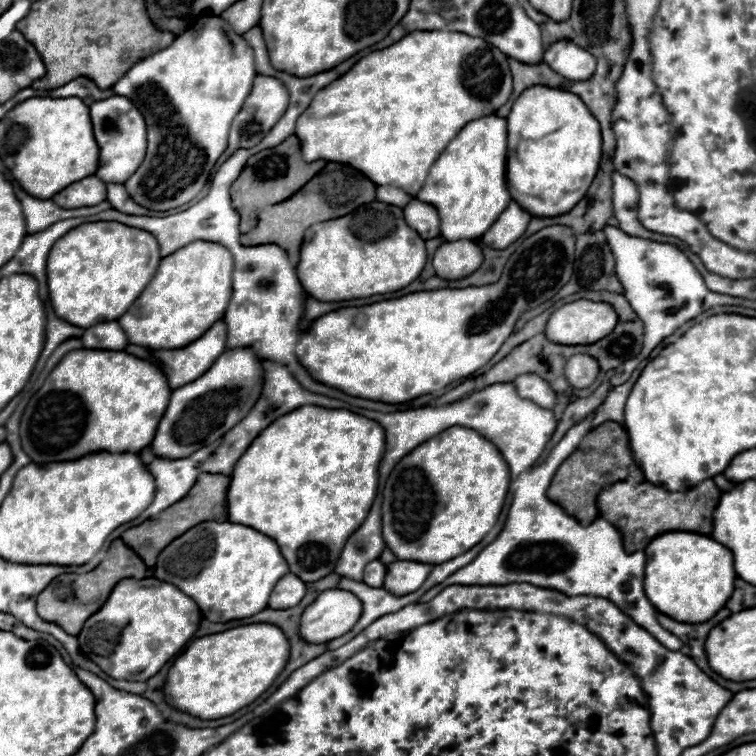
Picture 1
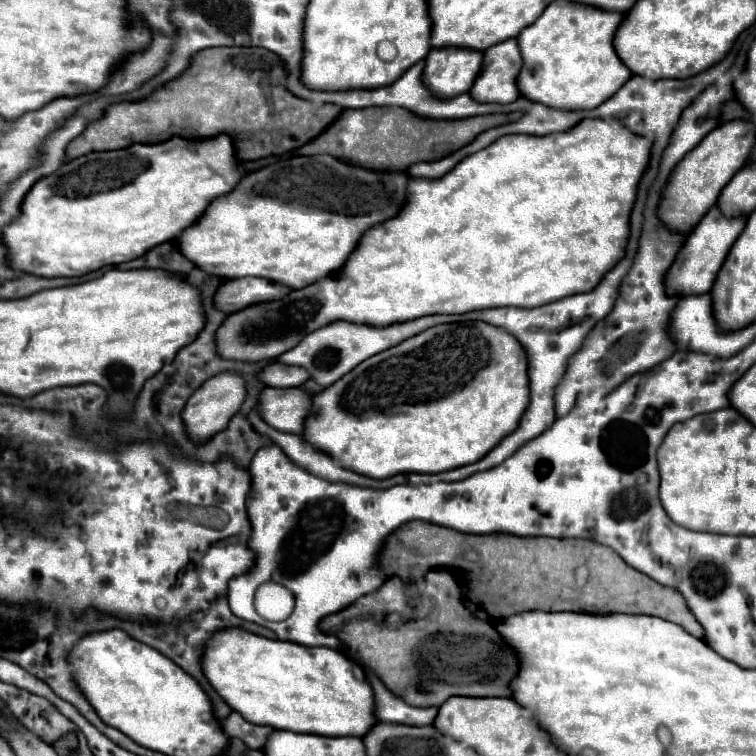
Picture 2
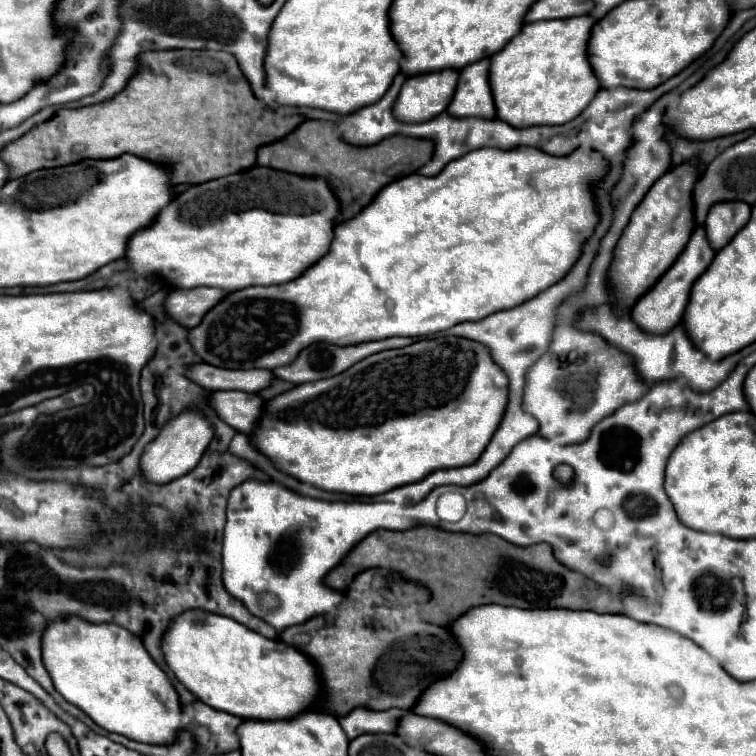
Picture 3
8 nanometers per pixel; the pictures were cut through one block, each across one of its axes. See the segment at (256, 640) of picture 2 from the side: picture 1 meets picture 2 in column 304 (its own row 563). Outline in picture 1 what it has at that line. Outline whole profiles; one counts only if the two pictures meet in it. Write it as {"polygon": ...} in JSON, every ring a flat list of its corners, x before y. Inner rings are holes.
{"polygon":[[666,532,646,546,646,574,644,592,652,606,674,618,676,622,698,624,710,620,730,598,734,590,732,552,708,536,694,532]]}

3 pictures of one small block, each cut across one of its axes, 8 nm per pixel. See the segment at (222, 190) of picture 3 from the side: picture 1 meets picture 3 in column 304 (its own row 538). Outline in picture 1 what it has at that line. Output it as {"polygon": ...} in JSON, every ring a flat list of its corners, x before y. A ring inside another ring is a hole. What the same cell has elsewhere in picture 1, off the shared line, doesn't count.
{"polygon":[[202,522,190,528,158,554,154,566,154,578,180,588,210,622,242,620,262,612,284,574,288,574,288,564,268,536,230,522]]}

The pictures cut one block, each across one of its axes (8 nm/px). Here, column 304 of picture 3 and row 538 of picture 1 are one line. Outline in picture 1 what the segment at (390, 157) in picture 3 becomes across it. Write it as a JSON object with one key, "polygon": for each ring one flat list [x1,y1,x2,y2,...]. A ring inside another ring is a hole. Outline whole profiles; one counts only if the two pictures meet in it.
{"polygon":[[200,474,196,484,190,488,190,492,176,504,172,504,170,508,166,508,164,512,160,512,158,516,148,518,144,524,130,528,122,534,124,544,128,544,128,548,132,548,148,568,152,568,156,564,156,556,162,548,166,548,166,544,170,544,170,540,182,536,182,532,190,530,192,526,206,522,206,520,216,520,216,522,226,522,226,492,228,492,228,484,230,484,230,476,224,474]]}

